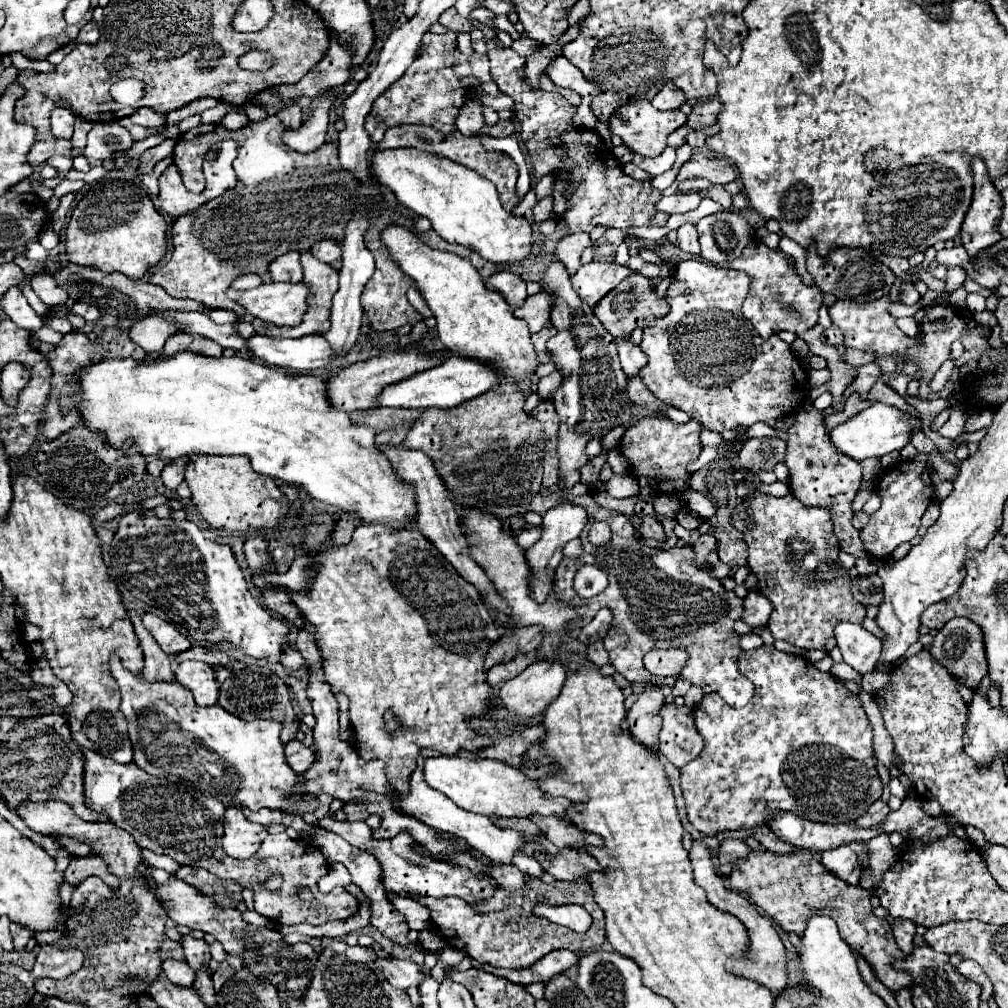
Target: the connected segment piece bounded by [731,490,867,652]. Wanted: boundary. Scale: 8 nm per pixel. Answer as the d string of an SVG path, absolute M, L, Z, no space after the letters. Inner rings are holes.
M755 490L751 500L743 500L735 506L731 514L731 522L737 530L743 532L743 540L749 546L749 558L747 566L751 572L755 572L759 580L759 592L763 592L765 598L773 604L773 614L767 624L773 638L785 640L793 646L807 648L807 650L823 650L831 652L835 648L835 636L833 628L839 622L855 622L861 624L867 616L865 606L859 604L851 594L851 576L849 570L839 562L839 542L833 534L833 522L831 514L825 508L815 506L803 506L793 494L787 494L783 498L769 496L765 492ZM747 518L755 522L755 526L747 526Z

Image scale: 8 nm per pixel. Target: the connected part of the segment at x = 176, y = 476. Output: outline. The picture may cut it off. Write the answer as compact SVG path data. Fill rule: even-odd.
M189 456L187 458L177 458L175 462L167 462L165 464L165 486L169 490L175 490L181 482L183 482L183 474L185 474L185 466L189 462Z

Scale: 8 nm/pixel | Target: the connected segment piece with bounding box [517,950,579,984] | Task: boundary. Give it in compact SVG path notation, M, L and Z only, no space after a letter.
M553 950L551 954L539 958L535 966L527 966L523 970L517 970L517 982L519 984L533 984L533 982L547 982L555 974L561 974L575 966L579 962L579 956L571 950Z

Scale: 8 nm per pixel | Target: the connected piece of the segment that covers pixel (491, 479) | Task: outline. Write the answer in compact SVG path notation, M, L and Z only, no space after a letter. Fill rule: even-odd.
M501 382L485 394L455 406L455 410L425 410L407 432L403 446L407 446L409 450L423 450L431 458L437 474L441 476L443 484L451 492L453 502L459 508L477 508L497 518L525 514L529 502L541 488L545 434L541 430L541 424L533 416L527 416L523 412L523 404L525 394L519 392L519 386L513 382Z

